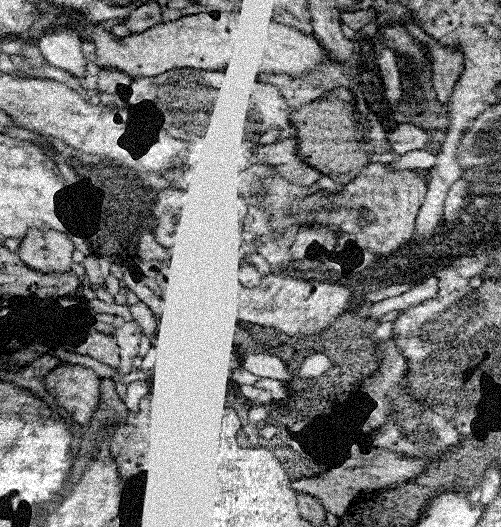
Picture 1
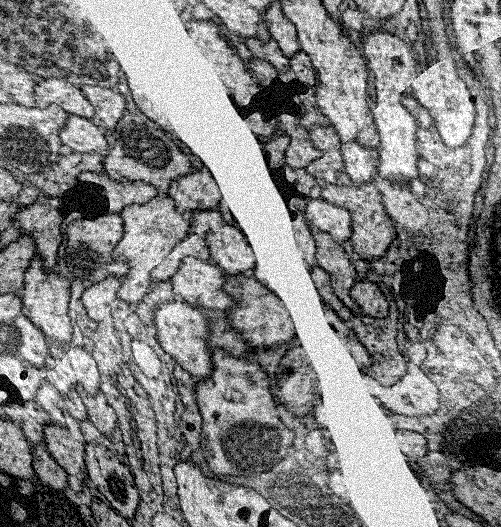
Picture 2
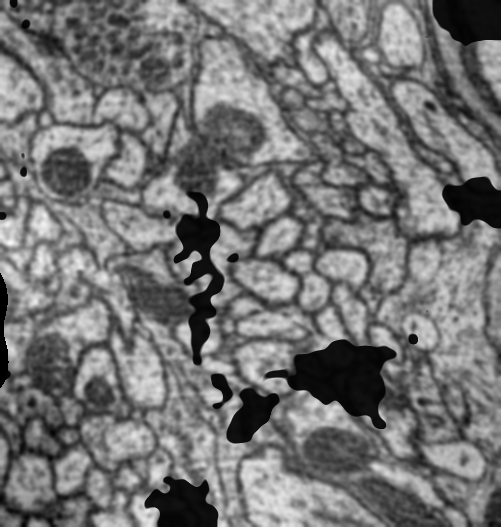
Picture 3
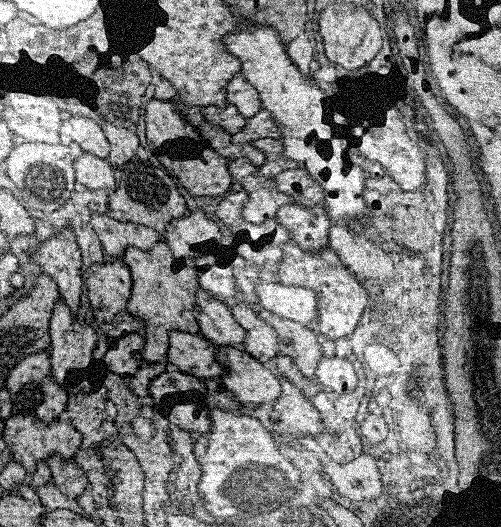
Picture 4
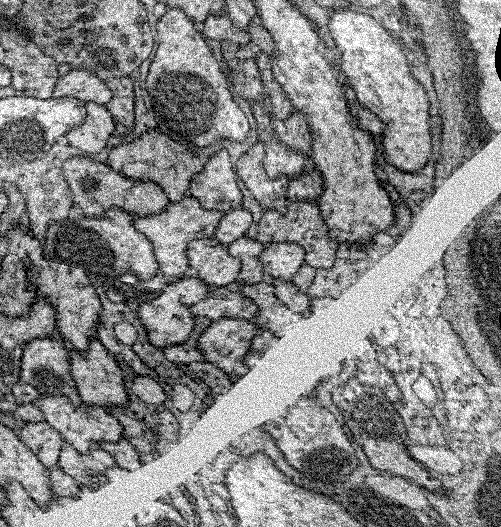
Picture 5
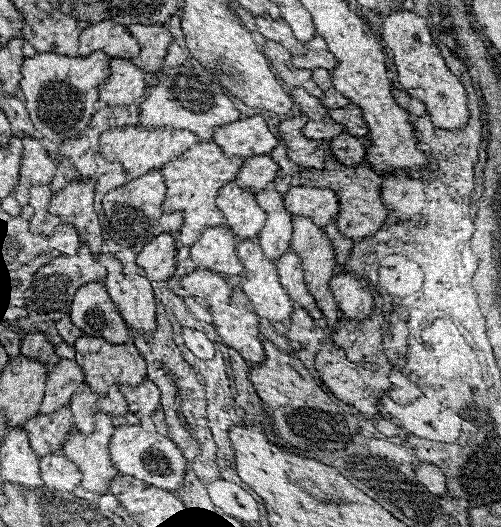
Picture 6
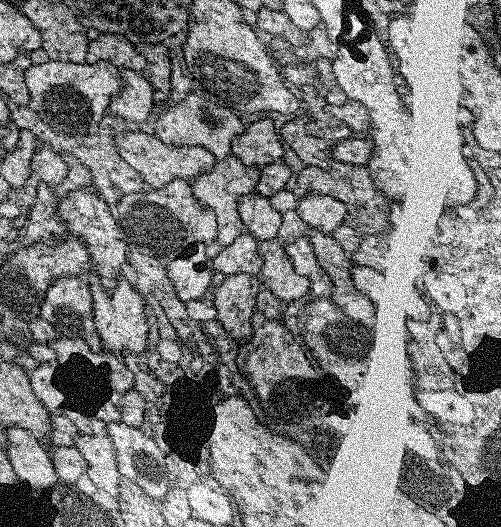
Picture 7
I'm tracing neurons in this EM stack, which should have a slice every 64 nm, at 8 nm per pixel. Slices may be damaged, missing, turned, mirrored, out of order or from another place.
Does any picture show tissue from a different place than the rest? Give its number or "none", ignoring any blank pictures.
1

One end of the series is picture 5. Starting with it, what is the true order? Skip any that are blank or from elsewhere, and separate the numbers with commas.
5, 7, 3, 6, 2, 4

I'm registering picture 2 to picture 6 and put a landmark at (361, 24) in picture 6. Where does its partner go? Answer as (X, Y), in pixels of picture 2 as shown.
(344, 41)

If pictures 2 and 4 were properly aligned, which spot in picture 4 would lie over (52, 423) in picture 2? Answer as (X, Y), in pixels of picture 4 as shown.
(9, 499)

